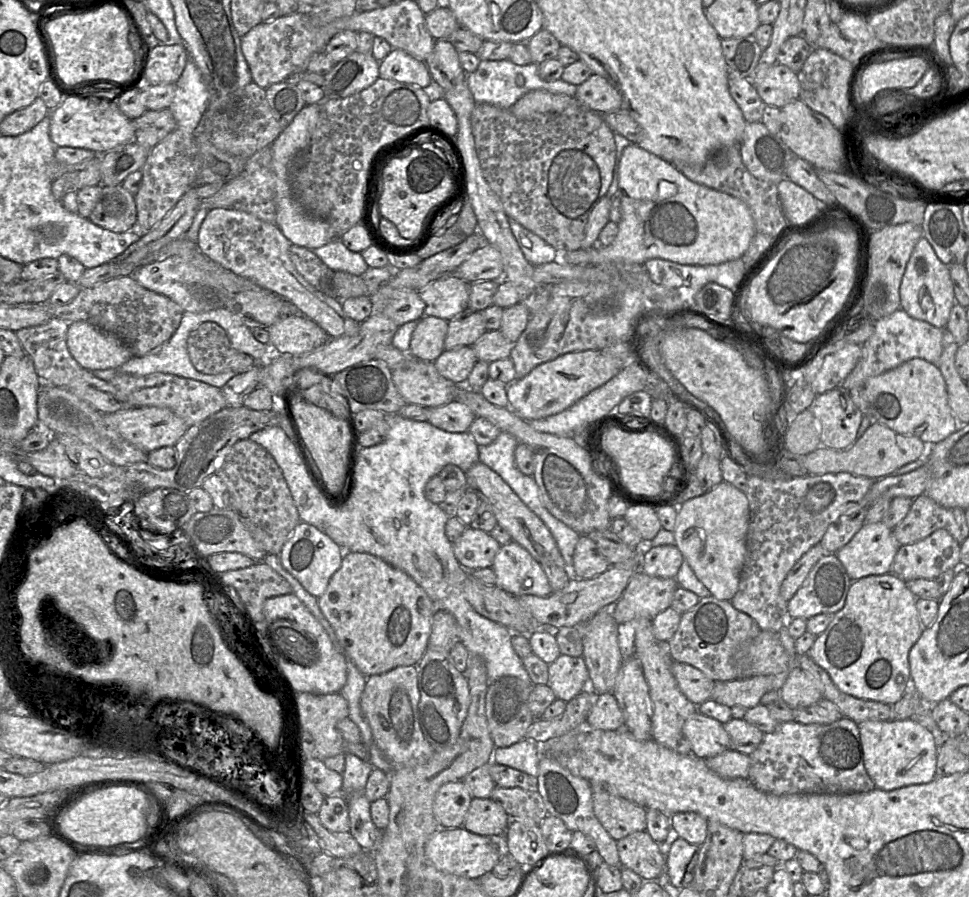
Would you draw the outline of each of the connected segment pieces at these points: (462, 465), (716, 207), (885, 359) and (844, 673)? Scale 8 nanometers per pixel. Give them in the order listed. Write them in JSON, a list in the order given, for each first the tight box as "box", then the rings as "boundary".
[{"box":[248,413,581,686],"boundary":[[[398,413],[386,415],[385,419],[389,425],[386,439],[371,447],[358,448],[355,488],[351,498],[341,509],[330,507],[314,487],[292,439],[280,426],[254,432],[248,439],[267,450],[280,467],[300,521],[321,530],[344,551],[372,554],[402,570],[425,591],[436,609],[447,611],[454,616],[460,630],[460,642],[471,655],[480,656],[485,663],[488,686],[505,676],[514,676],[530,683],[531,679],[522,659],[512,647],[513,632],[478,614],[464,597],[464,583],[470,572],[457,561],[453,543],[445,534],[445,525],[450,516],[438,504],[426,499],[425,485],[446,465],[453,464],[466,472],[480,461],[496,472],[544,522],[569,570],[575,546],[581,535],[555,518],[543,506],[534,478],[523,474],[515,465],[514,452],[519,442],[511,434],[501,432],[491,444],[478,446],[469,432],[445,432],[428,421],[410,420]]]},{"box":[559,144,756,265],"boundary":[[[629,144],[624,148],[619,164],[618,191],[621,220],[618,233],[608,246],[593,246],[560,253],[559,260],[568,265],[600,265],[610,262],[644,264],[649,259],[664,259],[680,265],[719,265],[741,259],[756,235],[755,223],[747,205],[738,198],[694,183],[673,164]]]},{"box":[836,309,946,391],"boundary":[[[899,309],[875,322],[874,333],[863,343],[858,363],[841,385],[836,388],[849,391],[852,388],[864,386],[867,379],[894,369],[913,358],[924,359],[936,364],[941,356],[946,335],[946,327],[936,328],[925,321],[910,317],[904,310]]]},{"box":[807,572,926,705],"boundary":[[[891,572],[852,581],[844,606],[833,615],[826,630],[816,637],[807,655],[829,674],[841,692],[889,705],[896,703],[910,689],[908,654],[926,628],[919,618],[916,599],[905,581]]]}]

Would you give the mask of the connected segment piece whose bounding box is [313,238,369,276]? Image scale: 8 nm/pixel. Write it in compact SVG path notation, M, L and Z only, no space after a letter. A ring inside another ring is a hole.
M340 238L331 240L313 252L333 271L361 276L369 268L361 253L349 250Z

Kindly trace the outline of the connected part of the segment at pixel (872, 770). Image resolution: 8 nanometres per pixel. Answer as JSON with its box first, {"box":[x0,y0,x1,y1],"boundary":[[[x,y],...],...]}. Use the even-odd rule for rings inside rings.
{"box":[858,719,938,790],"boundary":[[[914,719],[866,720],[858,724],[863,764],[875,788],[893,790],[936,777],[938,736]]]}

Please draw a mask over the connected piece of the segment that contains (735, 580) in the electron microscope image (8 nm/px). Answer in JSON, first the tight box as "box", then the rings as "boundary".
{"box":[674,481,749,601],"boundary":[[[722,481],[705,494],[687,500],[677,508],[674,539],[696,577],[719,600],[731,601],[738,591],[740,576],[746,560],[749,502],[744,492]]]}

